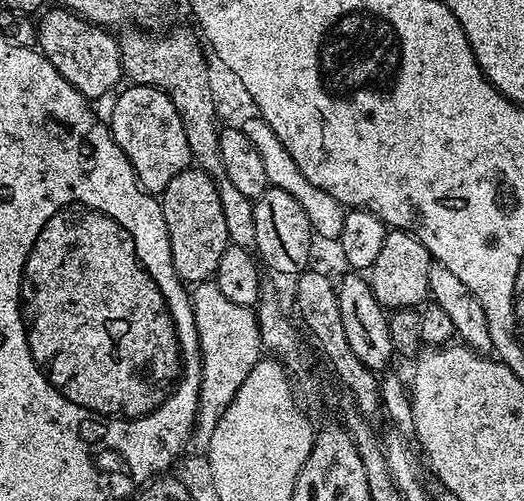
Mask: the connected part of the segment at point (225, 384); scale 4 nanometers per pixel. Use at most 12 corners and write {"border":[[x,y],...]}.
{"border":[[216,281],[191,298],[201,342],[205,445],[263,348],[256,310]]}

